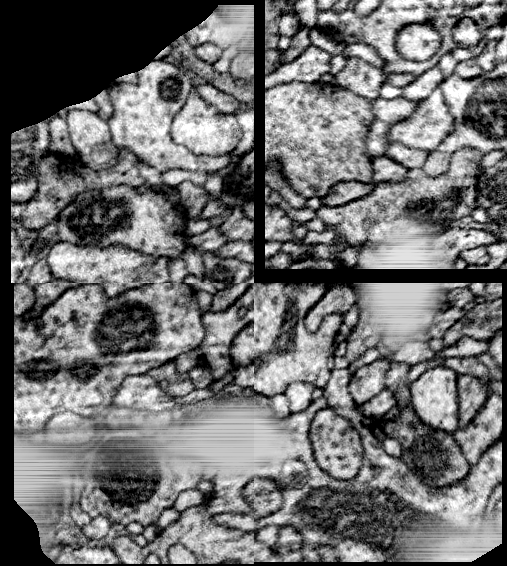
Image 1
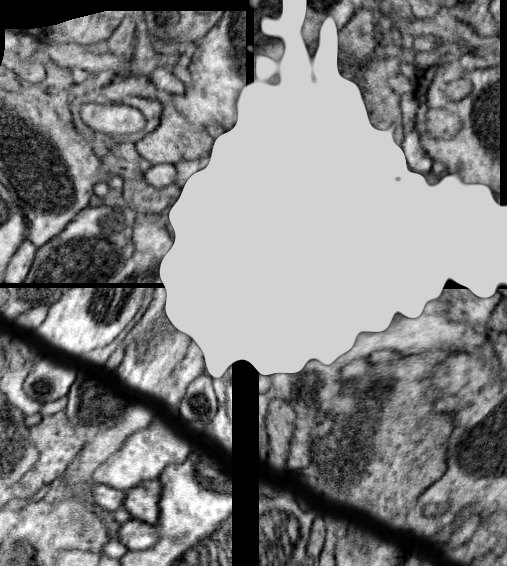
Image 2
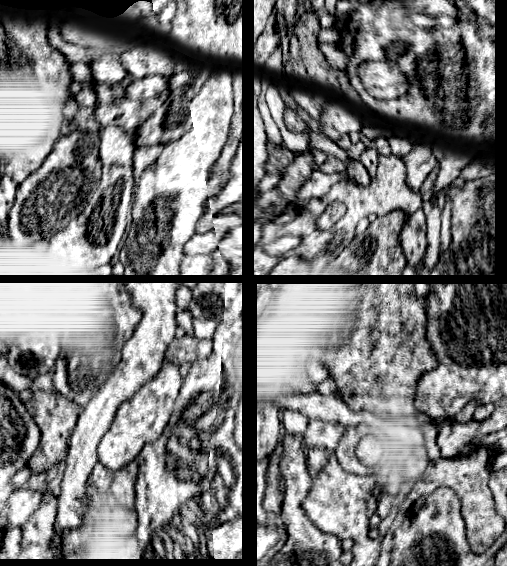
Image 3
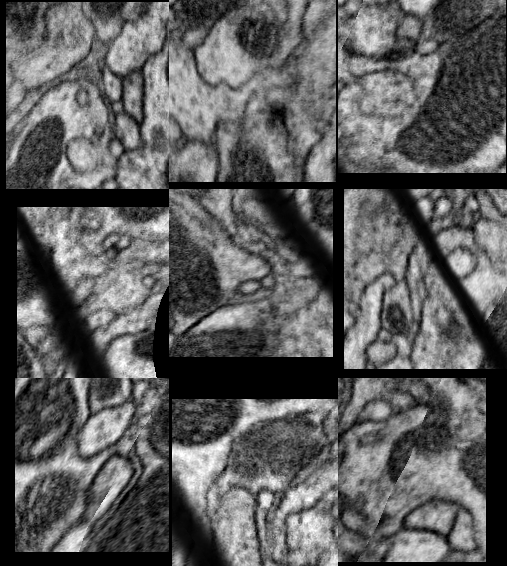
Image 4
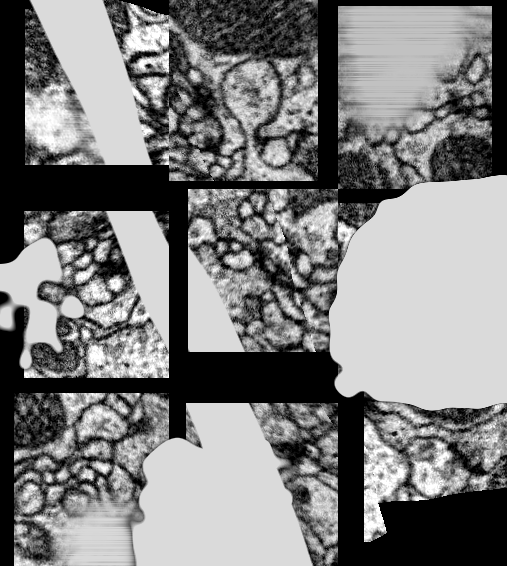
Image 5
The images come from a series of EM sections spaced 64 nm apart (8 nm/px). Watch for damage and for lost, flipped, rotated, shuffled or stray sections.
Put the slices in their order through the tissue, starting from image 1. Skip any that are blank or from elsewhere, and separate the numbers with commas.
1, 5, 4, 2, 3

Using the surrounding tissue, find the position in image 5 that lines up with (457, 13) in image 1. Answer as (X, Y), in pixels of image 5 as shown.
(33, 519)

